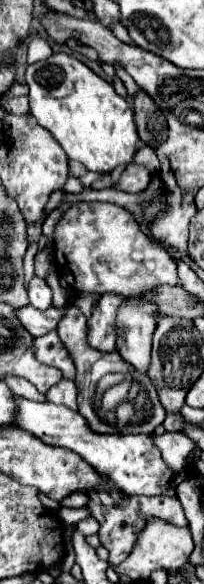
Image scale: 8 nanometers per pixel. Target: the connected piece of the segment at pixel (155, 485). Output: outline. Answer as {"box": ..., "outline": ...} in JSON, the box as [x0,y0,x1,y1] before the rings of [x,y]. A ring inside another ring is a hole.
{"box":[16,397,176,497],"outline":[[[16,397],[18,405],[18,427],[36,435],[48,445],[64,447],[78,453],[86,463],[90,463],[100,475],[106,475],[114,485],[128,495],[168,495],[176,497],[176,473],[164,463],[158,447],[152,443],[150,435],[104,435],[88,427],[88,421],[64,405],[54,403],[34,403],[22,397]]]}

